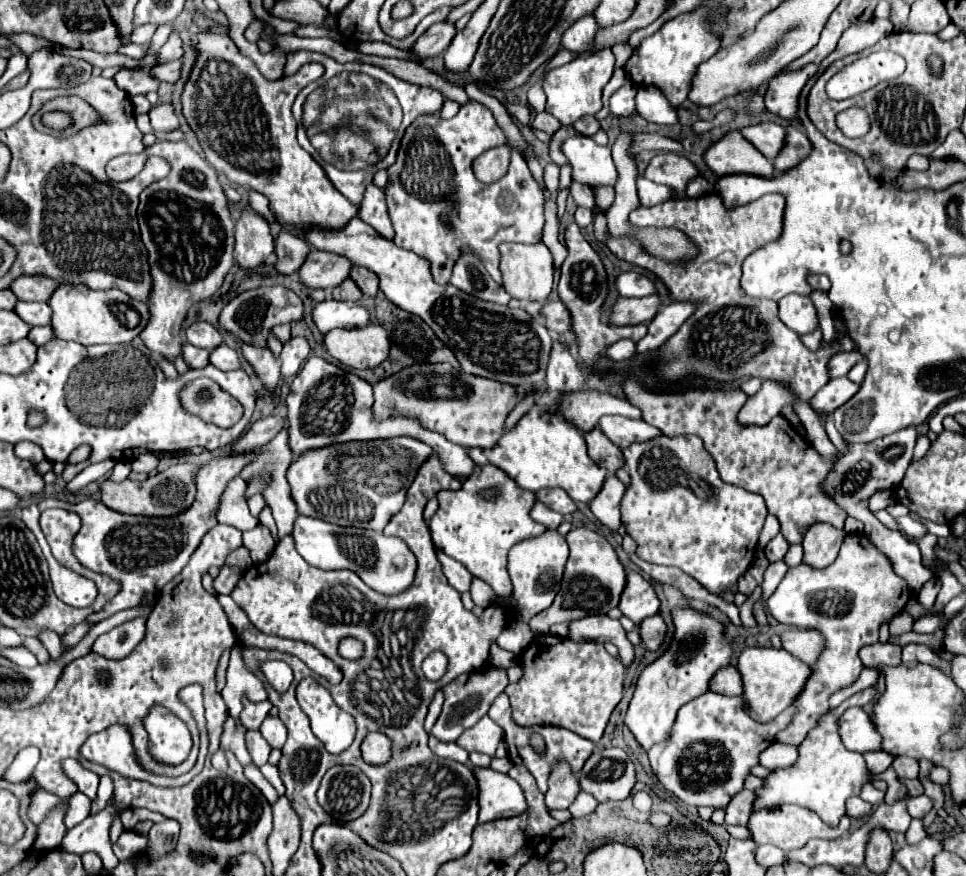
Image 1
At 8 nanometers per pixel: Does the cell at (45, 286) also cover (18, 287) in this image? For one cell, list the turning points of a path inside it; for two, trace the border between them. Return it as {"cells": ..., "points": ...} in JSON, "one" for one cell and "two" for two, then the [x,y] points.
{"cells":"one","points":[[32,283]]}

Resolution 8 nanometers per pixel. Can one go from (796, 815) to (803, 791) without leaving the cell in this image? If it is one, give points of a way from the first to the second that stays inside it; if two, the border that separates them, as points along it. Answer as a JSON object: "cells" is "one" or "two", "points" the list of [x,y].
{"cells":"two","points":[[752,811],[776,808],[780,805],[804,806],[816,812],[825,824],[832,827],[837,827],[841,818],[846,815]]}

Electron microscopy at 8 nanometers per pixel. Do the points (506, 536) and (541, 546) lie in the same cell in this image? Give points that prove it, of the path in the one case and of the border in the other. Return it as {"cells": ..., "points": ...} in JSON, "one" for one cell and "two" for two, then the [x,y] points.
{"cells":"two","points":[[512,597],[513,587],[508,573],[508,553],[515,544],[540,536],[543,532],[546,532],[546,529]]}

